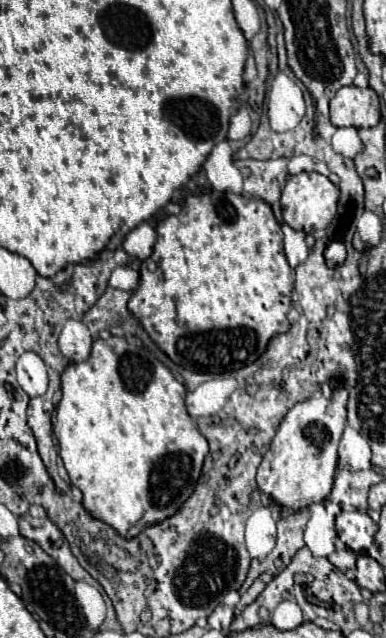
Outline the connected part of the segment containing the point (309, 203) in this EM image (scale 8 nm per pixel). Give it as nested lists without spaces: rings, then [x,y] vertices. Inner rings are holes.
[[[300,172],[296,176],[290,176],[286,186],[282,188],[282,194],[280,194],[282,218],[290,228],[306,234],[314,230],[324,230],[336,216],[338,198],[340,198],[340,190],[326,176],[318,172]]]

